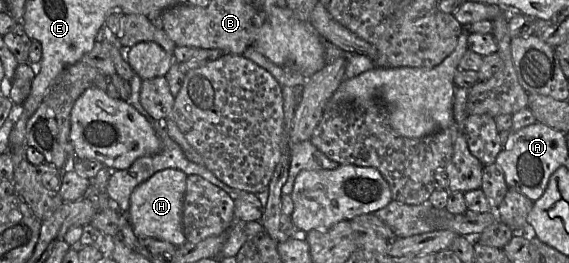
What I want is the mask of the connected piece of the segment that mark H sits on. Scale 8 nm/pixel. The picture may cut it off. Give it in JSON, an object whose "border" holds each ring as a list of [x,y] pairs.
{"border":[[[166,168],[156,172],[134,189],[131,194],[128,220],[139,239],[157,238],[177,247],[186,243],[182,227],[182,212],[187,177],[188,175],[179,169]]]}

